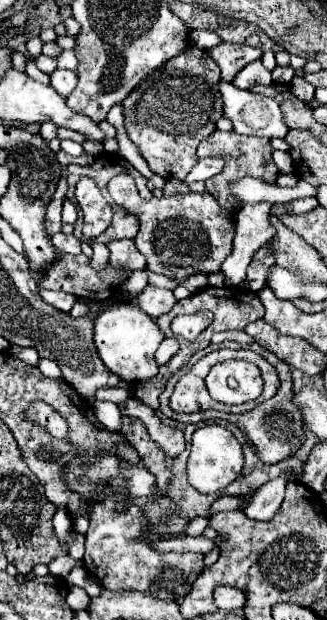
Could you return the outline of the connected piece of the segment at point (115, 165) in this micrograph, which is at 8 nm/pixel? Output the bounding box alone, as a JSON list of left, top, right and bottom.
[68,154,150,202]

